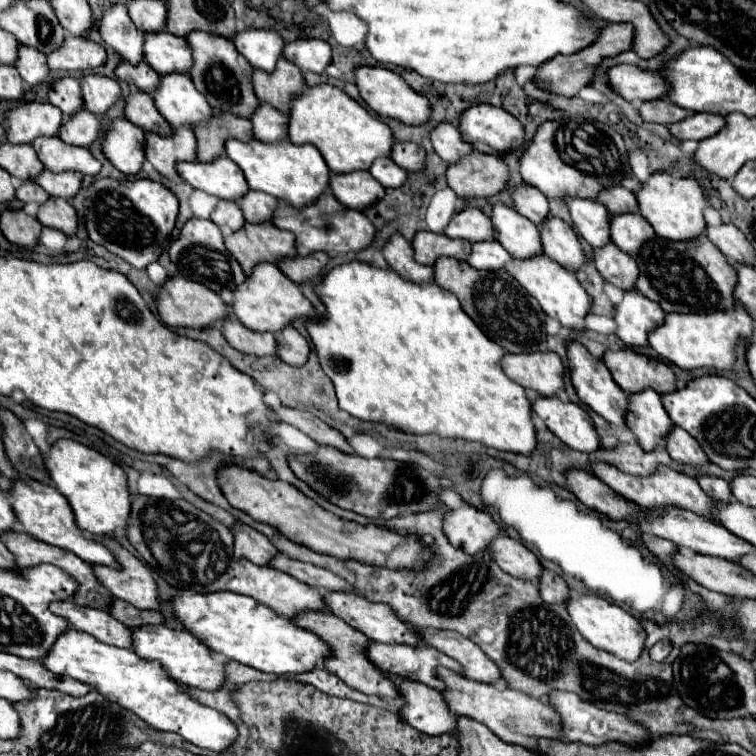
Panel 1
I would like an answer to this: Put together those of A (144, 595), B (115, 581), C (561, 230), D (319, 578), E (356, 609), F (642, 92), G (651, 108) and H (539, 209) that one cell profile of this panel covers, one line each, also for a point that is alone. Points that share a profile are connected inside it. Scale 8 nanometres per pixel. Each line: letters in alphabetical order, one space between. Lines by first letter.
A B
C
D
E
F
G
H

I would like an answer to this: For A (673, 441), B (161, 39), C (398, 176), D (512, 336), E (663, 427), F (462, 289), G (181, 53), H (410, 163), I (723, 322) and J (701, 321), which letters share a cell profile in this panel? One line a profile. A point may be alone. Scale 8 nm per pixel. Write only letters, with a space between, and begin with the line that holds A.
A
B G
C
D F
E
H
I J

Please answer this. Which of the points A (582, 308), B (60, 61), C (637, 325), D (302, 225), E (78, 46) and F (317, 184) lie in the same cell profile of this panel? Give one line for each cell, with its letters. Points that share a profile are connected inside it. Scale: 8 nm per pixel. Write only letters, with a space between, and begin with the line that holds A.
A
B E
C
D
F

